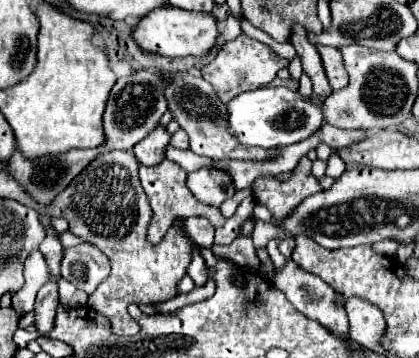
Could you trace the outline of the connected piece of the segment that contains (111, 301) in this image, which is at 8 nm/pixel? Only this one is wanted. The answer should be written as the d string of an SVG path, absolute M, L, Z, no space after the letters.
M124 150L98 154L44 212L66 218L72 234L98 246L108 256L112 272L88 296L88 308L106 316L114 334L133 336L139 332L139 325L128 313L130 304L154 306L176 296L176 284L186 274L190 262L190 244L176 225L169 228L160 244L150 244L146 240L152 210L140 186L134 154Z

